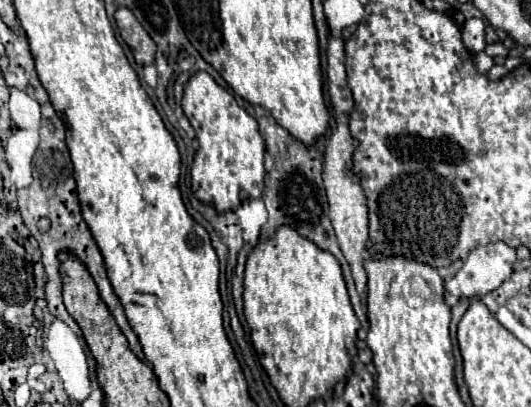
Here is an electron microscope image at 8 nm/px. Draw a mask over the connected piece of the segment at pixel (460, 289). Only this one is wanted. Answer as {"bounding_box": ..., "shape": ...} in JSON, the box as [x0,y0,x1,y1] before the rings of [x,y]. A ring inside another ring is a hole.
{"bounding_box":[445,242,515,298],"shape":[[[493,242],[475,248],[463,268],[445,282],[445,296],[453,294],[457,298],[485,296],[499,288],[513,272],[515,250],[505,242]]]}

